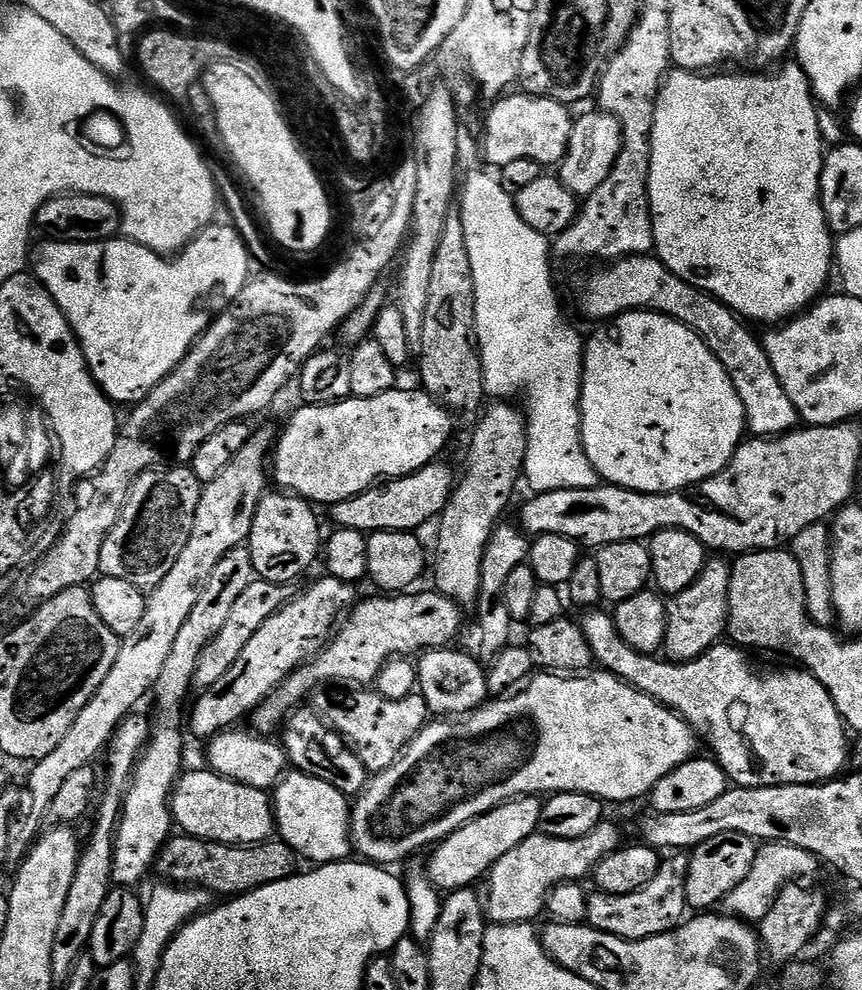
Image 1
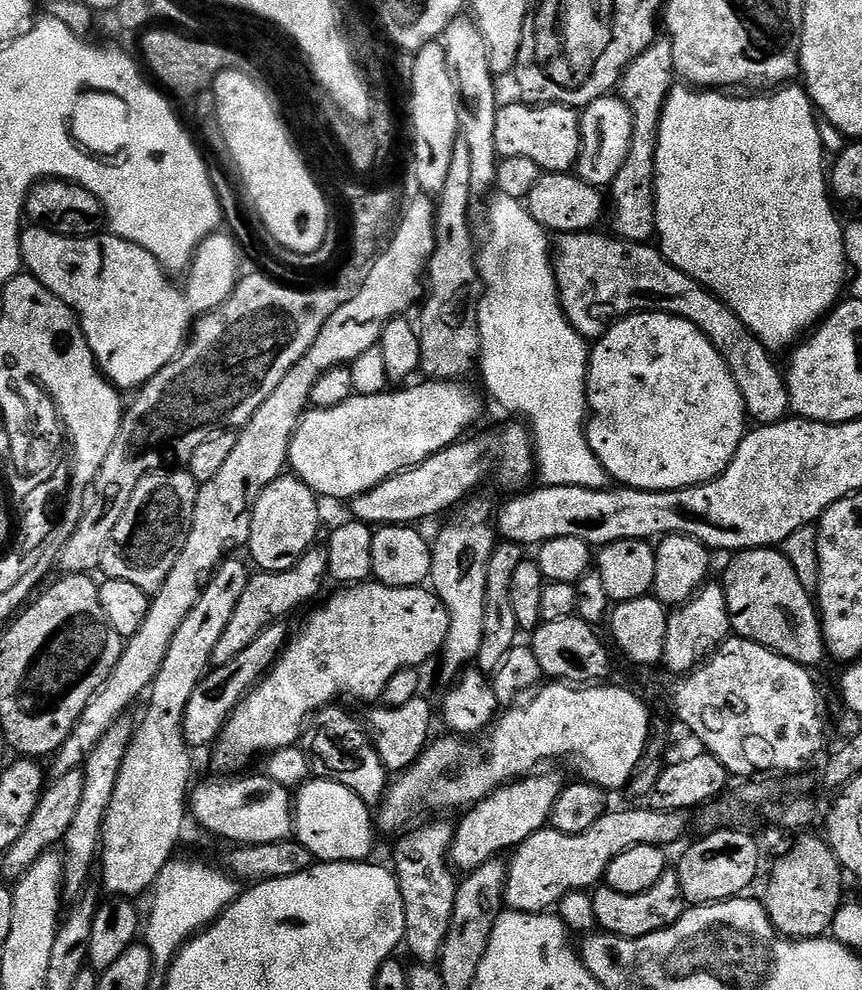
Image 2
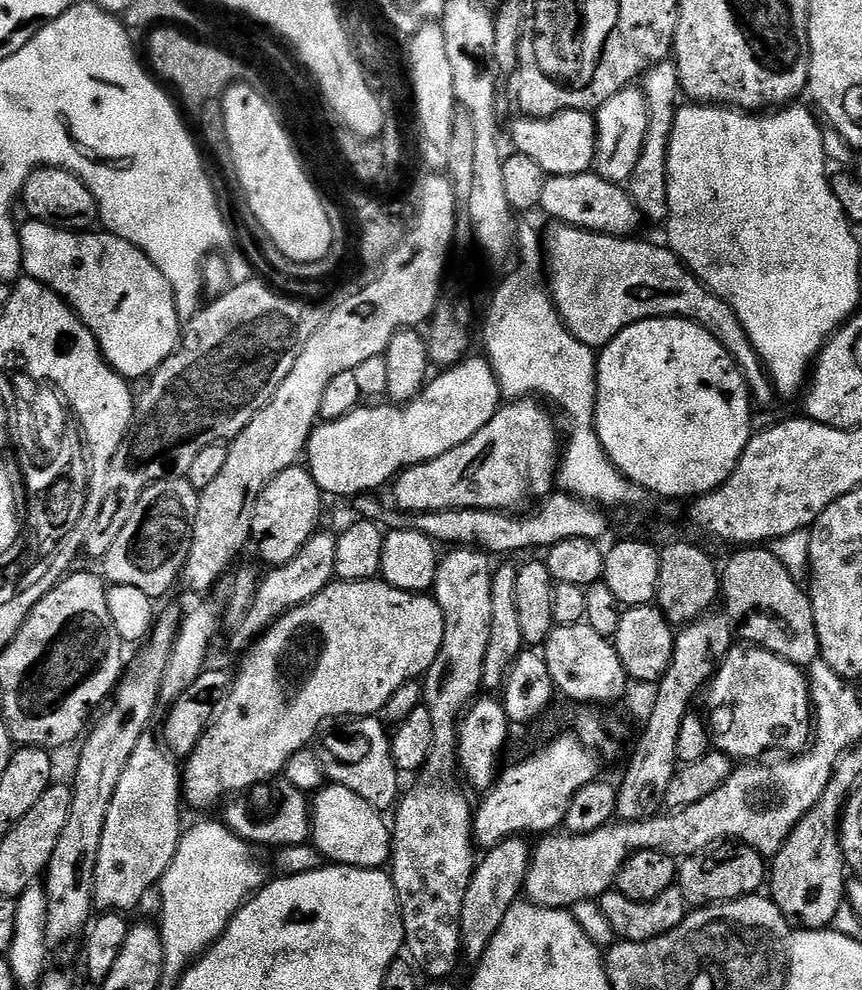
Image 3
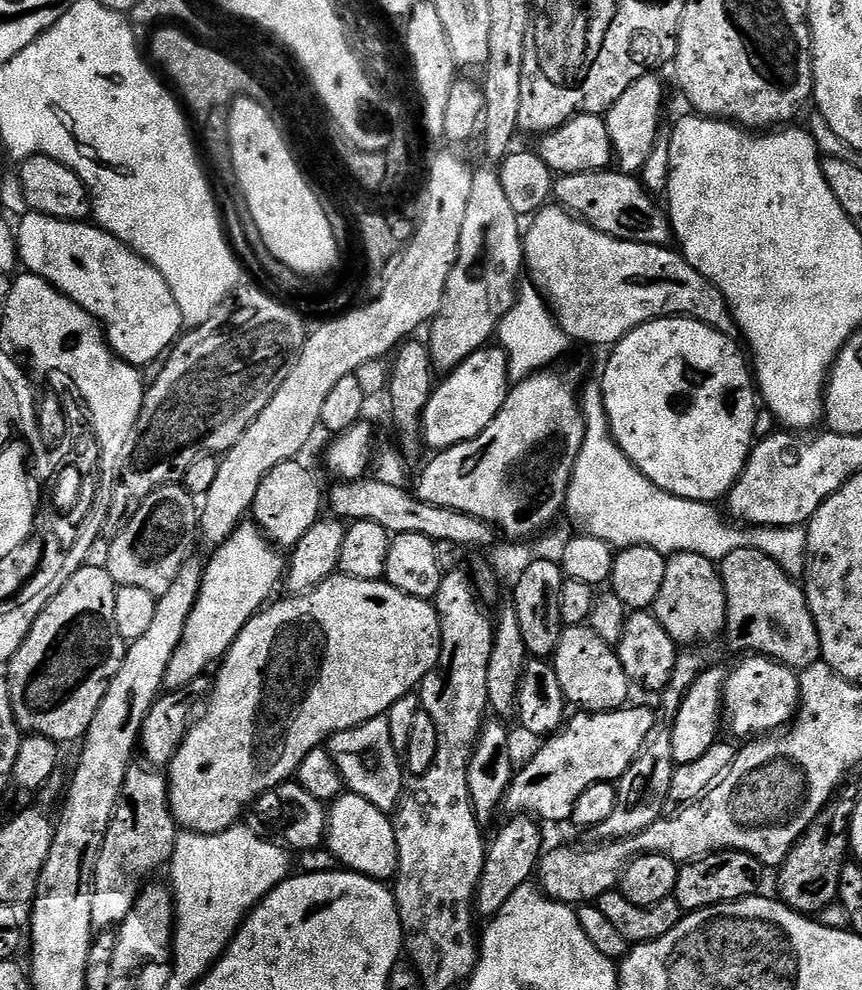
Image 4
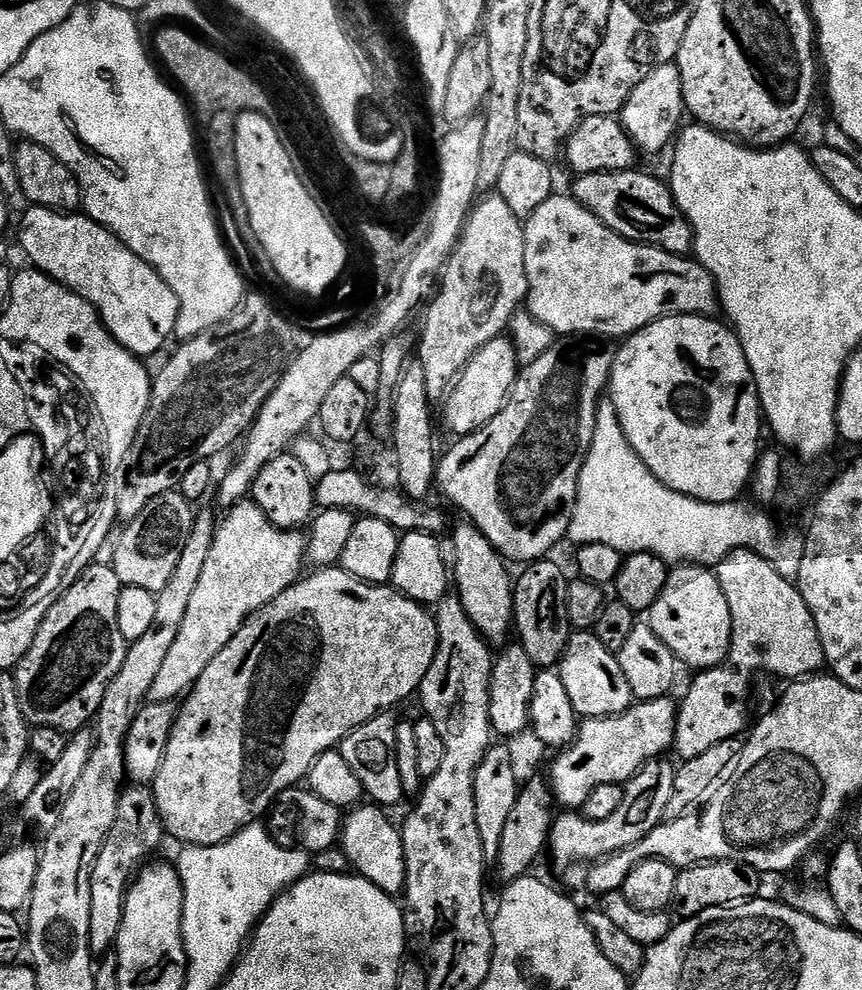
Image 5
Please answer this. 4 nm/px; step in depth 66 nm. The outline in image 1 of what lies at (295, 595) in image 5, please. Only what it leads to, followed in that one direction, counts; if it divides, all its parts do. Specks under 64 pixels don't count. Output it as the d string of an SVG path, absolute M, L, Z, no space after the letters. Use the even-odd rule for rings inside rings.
M413 591L411 594L376 594L373 600L361 599L335 629L328 647L308 663L285 678L283 684L256 709L255 731L272 734L285 723L286 717L309 699L321 686L368 686L376 681L388 660L412 658L434 648L446 648L460 632L464 616L461 605L441 592Z

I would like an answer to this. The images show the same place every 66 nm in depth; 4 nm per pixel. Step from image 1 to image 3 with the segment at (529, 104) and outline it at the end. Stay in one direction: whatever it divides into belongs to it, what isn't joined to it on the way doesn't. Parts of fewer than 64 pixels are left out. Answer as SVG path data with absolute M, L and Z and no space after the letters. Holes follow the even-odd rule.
M565 110L553 116L524 116L512 124L512 148L534 158L548 176L569 176L589 171L596 161L596 117L591 112Z

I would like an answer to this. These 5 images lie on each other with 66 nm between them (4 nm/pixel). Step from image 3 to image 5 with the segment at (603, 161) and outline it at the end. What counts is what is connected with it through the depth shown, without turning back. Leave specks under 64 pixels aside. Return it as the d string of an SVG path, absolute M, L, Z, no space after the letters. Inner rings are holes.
M675 63L663 64L654 69L630 94L624 103L622 123L624 133L629 136L641 153L660 152L671 145L681 131L680 119L685 119L684 95L682 94L682 78Z

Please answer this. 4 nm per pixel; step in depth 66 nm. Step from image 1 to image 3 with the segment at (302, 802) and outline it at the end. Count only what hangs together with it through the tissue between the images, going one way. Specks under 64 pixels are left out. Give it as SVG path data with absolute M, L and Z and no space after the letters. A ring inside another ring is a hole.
M329 783L315 793L311 801L311 843L325 861L345 868L383 869L392 858L392 829L389 821L366 798L346 790L346 786Z

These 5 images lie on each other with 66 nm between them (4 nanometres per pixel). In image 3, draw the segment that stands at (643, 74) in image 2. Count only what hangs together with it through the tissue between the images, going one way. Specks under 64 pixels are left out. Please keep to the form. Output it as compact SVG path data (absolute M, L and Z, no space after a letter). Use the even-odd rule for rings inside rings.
M667 59L660 64L652 65L642 77L642 91L649 122L646 126L646 140L642 146L642 156L638 158L638 164L634 166L634 172L628 178L626 191L634 202L637 212L645 221L664 222L668 219L668 146L674 118L678 105L681 103L679 100L682 100L680 75L675 63Z

